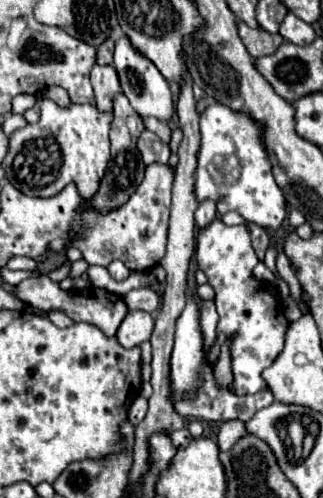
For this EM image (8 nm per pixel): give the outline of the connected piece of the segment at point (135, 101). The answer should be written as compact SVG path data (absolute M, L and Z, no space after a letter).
M122 35L116 43L116 51L114 51L114 67L118 71L120 83L122 83L122 93L128 97L130 105L138 111L140 117L156 117L160 121L168 121L174 113L174 105L172 105L172 93L168 87L168 81L164 79L164 75L156 69L156 65L144 57L126 35Z

